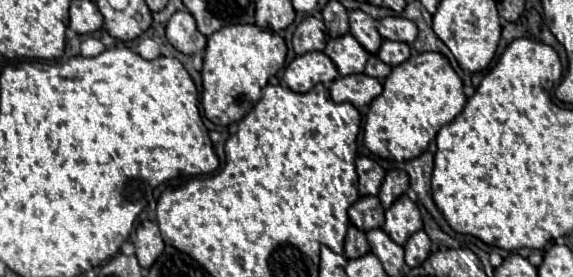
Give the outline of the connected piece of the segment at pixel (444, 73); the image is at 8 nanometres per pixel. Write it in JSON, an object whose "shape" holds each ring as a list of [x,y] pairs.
{"shape":[[[415,54],[391,70],[383,84],[383,94],[371,102],[365,118],[365,146],[381,158],[393,158],[395,162],[413,160],[427,150],[441,126],[461,114],[465,102],[463,82],[443,54]]]}

